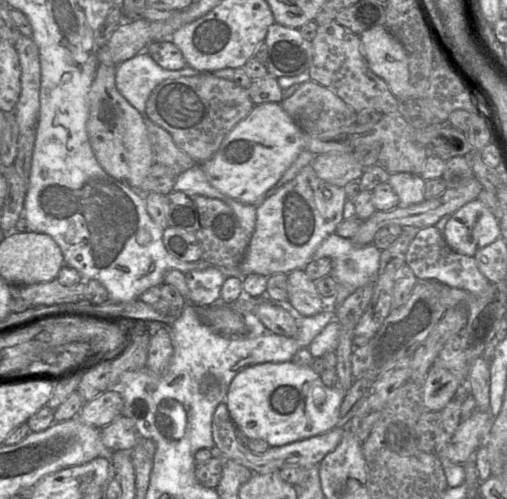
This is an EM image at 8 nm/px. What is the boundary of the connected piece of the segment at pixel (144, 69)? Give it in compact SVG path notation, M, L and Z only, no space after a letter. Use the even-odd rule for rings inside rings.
M143 51L133 58L121 63L116 69L116 87L122 96L142 115L143 118L150 119L146 113L146 103L152 91L163 81L179 77L192 77L197 75L214 75L215 77L233 80L235 69L224 68L217 71L197 70L190 66L177 71L167 70L158 65L154 59Z

